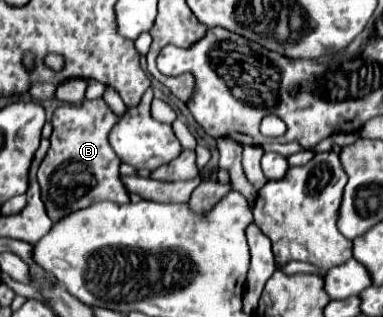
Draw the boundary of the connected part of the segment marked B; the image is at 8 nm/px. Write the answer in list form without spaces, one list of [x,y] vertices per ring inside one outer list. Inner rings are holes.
[[[103,99],[83,101],[81,105],[61,105],[53,113],[51,147],[37,171],[41,199],[51,221],[59,221],[71,211],[83,209],[95,201],[129,203],[129,193],[119,179],[119,157],[109,145],[109,131],[119,121]]]

